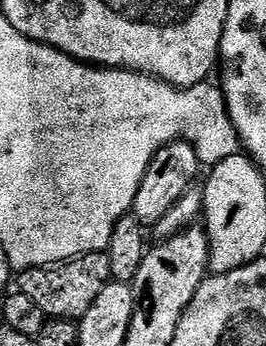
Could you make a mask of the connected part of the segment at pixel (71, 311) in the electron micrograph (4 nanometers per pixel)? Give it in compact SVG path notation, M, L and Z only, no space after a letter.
M105 251L80 255L76 259L67 259L65 263L53 263L47 267L33 267L27 271L17 272L17 290L23 291L44 313L52 319L79 320L91 308L96 296L112 280L110 262Z

